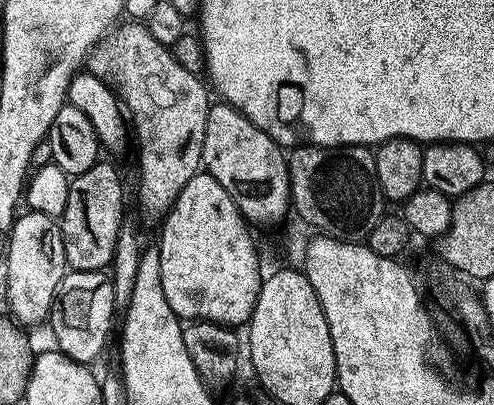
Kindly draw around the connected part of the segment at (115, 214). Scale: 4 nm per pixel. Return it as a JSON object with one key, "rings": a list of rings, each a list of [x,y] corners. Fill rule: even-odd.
{"rings":[[[99,160],[88,172],[71,177],[68,204],[64,204],[60,219],[67,267],[70,270],[106,270],[116,252],[123,223],[122,182],[112,163]]]}

